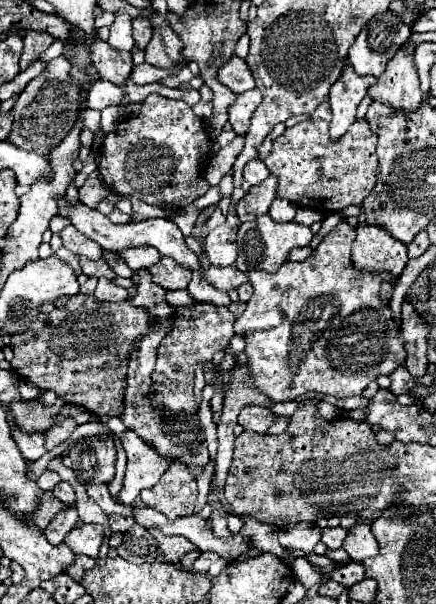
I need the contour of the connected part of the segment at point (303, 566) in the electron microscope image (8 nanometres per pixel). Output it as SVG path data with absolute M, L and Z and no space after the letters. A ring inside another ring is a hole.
M296 558L294 570L292 570L294 576L296 576L306 588L310 588L310 586L314 586L314 584L318 584L318 582L322 580L322 574L314 572L310 566L312 566L312 564L310 564L306 558Z

